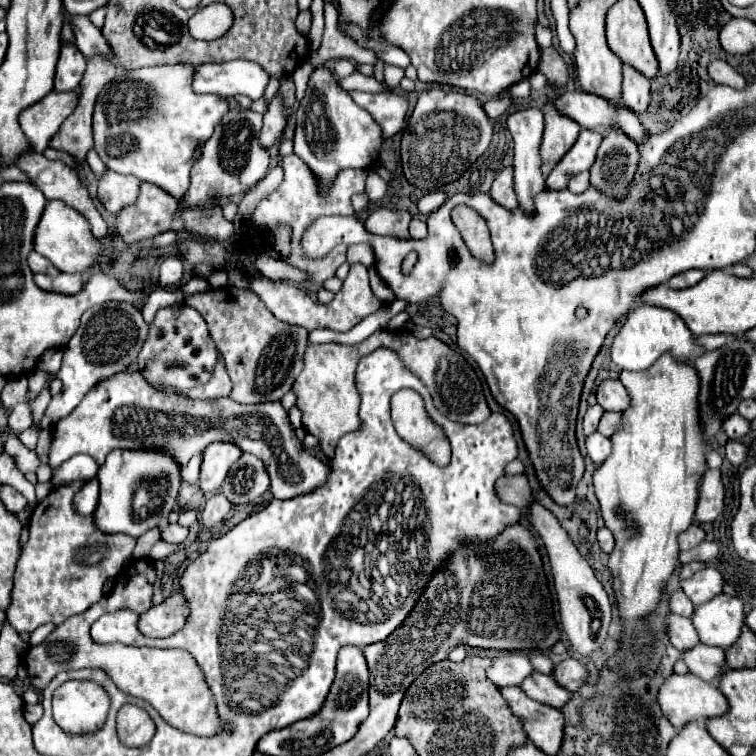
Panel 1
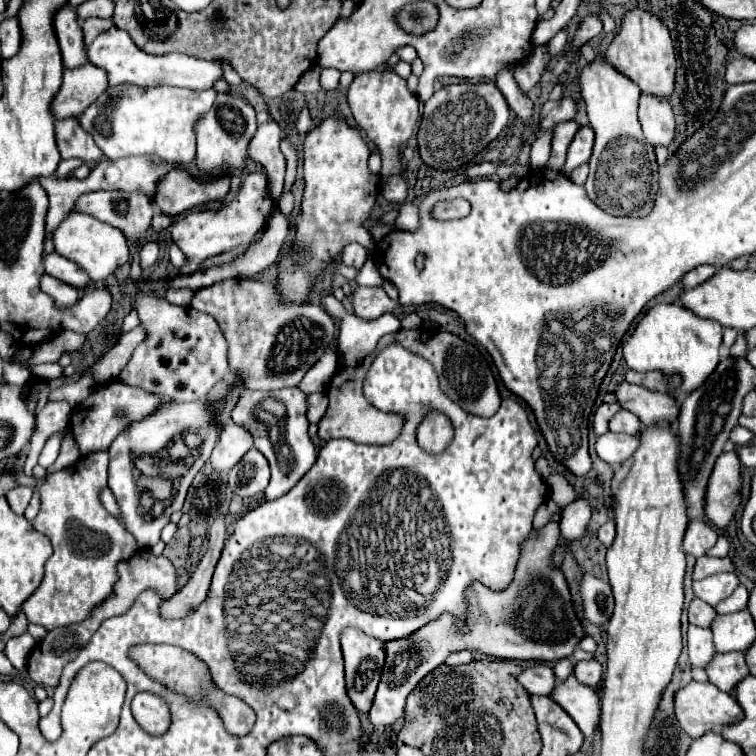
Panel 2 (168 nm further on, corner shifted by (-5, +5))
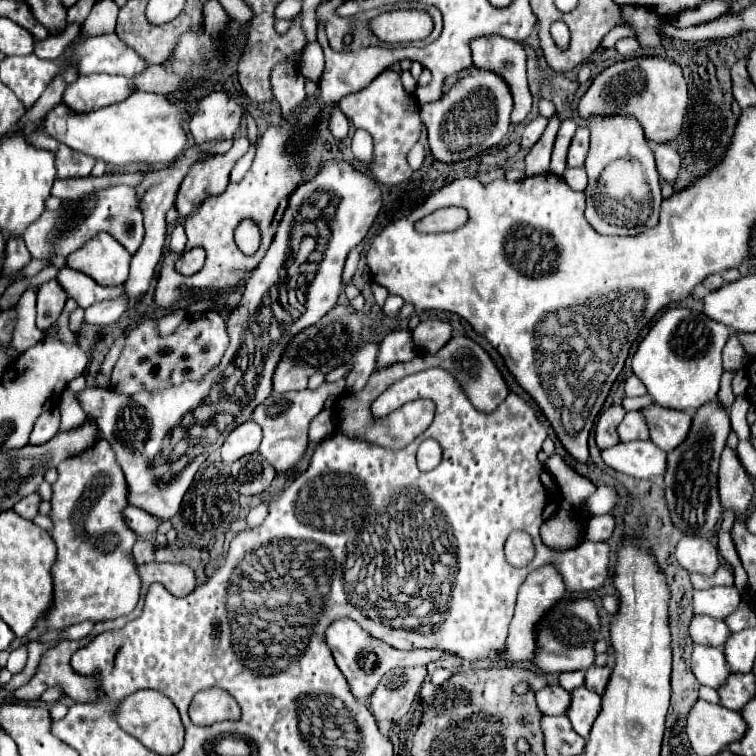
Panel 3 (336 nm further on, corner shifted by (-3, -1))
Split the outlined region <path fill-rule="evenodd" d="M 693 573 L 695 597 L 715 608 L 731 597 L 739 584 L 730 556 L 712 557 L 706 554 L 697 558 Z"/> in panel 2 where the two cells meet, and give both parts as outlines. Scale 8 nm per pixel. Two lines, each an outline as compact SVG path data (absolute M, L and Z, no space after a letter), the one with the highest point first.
M706 554L703 557L697 558L693 569L693 579L701 580L713 574L724 572L735 572L735 566L733 561L731 561L731 557L712 557Z
M733 573L713 574L701 580L695 580L693 583L693 591L697 599L701 599L716 608L716 605L727 600L735 593L738 587L739 579Z

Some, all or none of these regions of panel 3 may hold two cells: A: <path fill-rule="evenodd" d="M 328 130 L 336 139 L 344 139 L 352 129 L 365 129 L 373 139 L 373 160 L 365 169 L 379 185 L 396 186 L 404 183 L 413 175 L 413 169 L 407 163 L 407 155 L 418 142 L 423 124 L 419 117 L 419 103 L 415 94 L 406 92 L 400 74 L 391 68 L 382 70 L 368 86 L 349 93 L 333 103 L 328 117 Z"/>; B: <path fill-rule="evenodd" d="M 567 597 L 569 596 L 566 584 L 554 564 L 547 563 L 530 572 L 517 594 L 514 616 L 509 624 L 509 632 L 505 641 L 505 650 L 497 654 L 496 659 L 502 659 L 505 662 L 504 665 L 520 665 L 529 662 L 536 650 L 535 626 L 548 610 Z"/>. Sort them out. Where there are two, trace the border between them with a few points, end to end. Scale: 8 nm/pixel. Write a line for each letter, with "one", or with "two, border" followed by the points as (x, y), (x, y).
A: two, border (339, 102), (338, 106), (348, 119), (350, 127)
B: one

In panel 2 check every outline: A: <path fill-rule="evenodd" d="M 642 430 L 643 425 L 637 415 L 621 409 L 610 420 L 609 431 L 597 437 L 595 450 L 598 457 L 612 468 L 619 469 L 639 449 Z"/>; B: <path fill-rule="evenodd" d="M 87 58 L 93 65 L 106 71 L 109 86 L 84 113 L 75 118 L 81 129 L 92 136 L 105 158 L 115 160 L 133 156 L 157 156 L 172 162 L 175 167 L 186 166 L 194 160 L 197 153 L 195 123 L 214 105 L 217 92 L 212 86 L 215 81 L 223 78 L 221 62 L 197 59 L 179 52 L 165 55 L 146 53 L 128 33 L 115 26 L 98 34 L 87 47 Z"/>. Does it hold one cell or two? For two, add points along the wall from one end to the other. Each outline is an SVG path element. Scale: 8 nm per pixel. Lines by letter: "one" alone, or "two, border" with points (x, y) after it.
A: two, border (609, 431), (628, 432), (638, 436)
B: two, border (109, 86), (132, 84), (138, 87), (151, 87), (169, 84), (196, 90), (211, 88)

